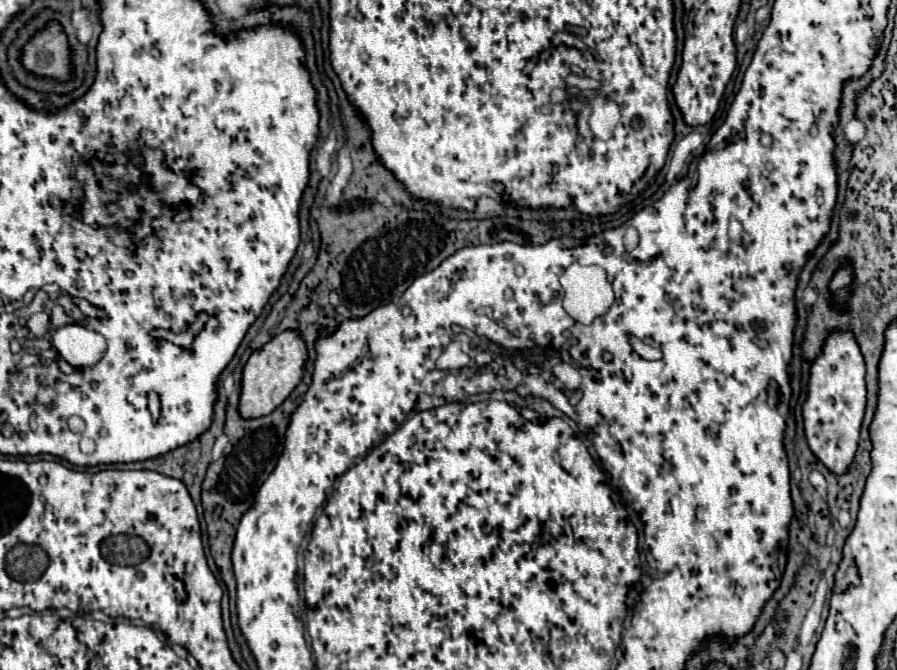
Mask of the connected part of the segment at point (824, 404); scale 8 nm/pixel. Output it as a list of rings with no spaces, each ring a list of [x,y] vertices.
[[[834,332],[810,370],[810,390],[804,402],[804,430],[812,452],[834,474],[844,474],[854,460],[866,408],[866,366],[852,334]]]

